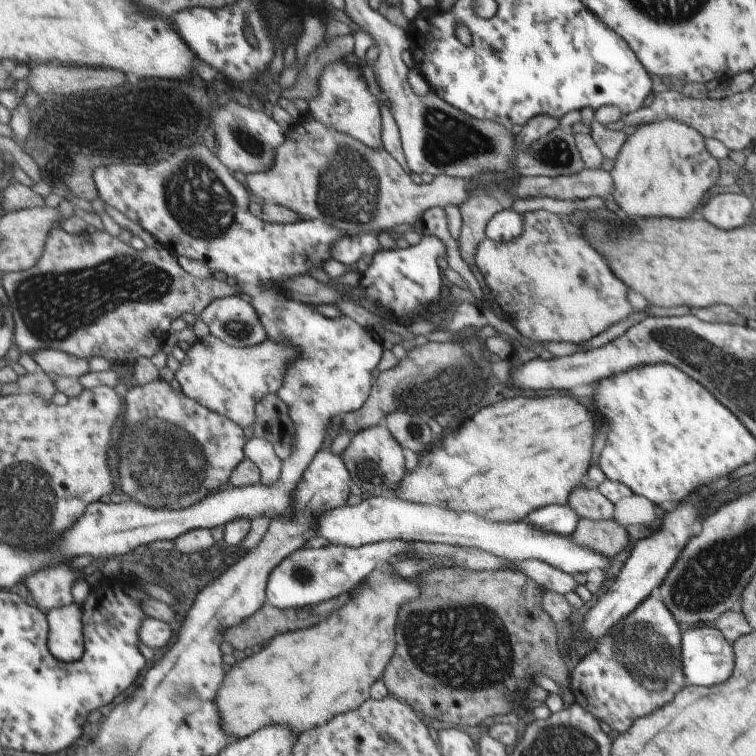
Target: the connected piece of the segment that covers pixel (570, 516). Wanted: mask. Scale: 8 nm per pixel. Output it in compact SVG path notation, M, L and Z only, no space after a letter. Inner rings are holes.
M567 504L548 506L534 512L529 512L524 520L532 528L560 536L570 536L576 528L579 515Z

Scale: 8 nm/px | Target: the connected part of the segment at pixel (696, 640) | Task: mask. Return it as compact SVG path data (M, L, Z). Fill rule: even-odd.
M702 626L699 628L690 628L682 634L681 652L682 664L686 662L686 680L696 686L716 686L726 682L732 676L734 670L734 646L726 641L724 636L714 626Z

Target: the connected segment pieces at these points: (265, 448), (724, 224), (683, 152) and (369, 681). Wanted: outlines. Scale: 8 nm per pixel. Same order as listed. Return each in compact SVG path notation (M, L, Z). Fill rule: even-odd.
M253 437L246 443L245 453L246 458L250 459L260 469L260 485L271 485L280 478L282 461L276 456L270 442Z
M734 192L714 195L700 208L703 219L722 230L735 230L746 226L752 210L754 206L746 195Z
M662 119L636 126L625 138L611 170L614 192L611 198L632 218L684 218L698 210L704 194L720 178L722 164L710 154L706 138L689 124Z
M393 562L377 566L366 582L361 581L359 590L354 593L354 604L348 604L346 608L334 612L330 616L328 624L322 622L314 628L306 630L298 629L298 632L290 631L278 635L278 640L272 640L274 644L268 644L258 654L248 656L242 662L236 662L226 672L226 684L224 690L218 692L218 714L222 716L222 728L230 738L246 738L248 734L254 734L262 726L268 724L284 724L290 728L290 732L300 734L304 730L313 730L324 726L330 719L346 711L352 711L361 706L364 700L370 698L372 684L382 676L396 651L396 614L398 608L405 606L410 600L417 599L420 588L417 582L410 582L392 571Z

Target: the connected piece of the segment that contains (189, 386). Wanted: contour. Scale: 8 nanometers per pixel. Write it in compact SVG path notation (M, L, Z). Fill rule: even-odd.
M209 333L186 351L186 360L176 378L192 400L222 413L242 428L252 428L258 404L266 395L276 395L281 390L287 367L300 356L301 350L292 343L267 338L260 344L238 348Z

